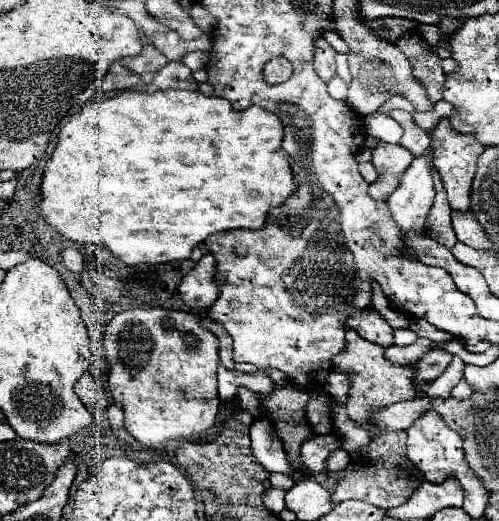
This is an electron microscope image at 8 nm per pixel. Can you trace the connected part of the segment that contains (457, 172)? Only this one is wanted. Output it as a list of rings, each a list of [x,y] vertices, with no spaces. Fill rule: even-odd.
[[[442,118],[436,128],[430,130],[430,146],[434,146],[434,166],[442,176],[442,184],[448,192],[448,202],[452,206],[452,210],[460,210],[466,212],[470,210],[470,186],[472,186],[472,178],[476,172],[476,160],[482,154],[482,144],[474,140],[474,136],[466,136],[466,134],[458,134],[452,130],[450,122],[446,118]]]

